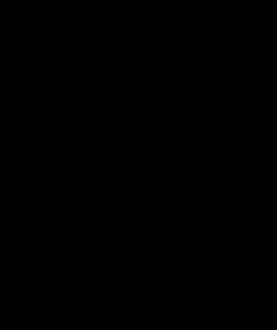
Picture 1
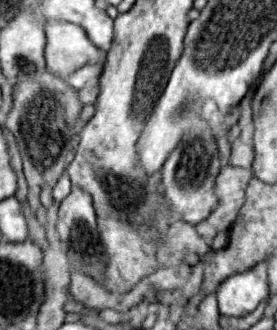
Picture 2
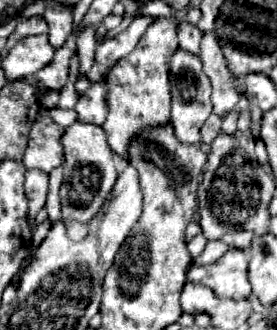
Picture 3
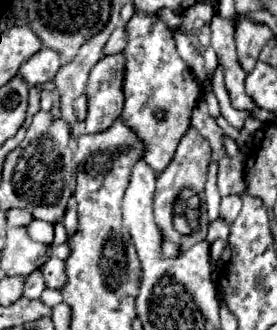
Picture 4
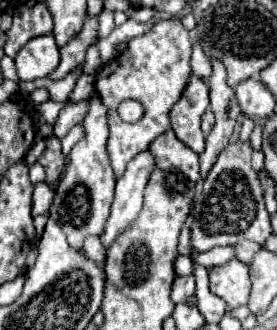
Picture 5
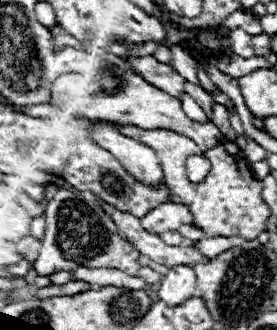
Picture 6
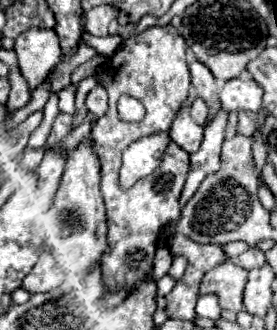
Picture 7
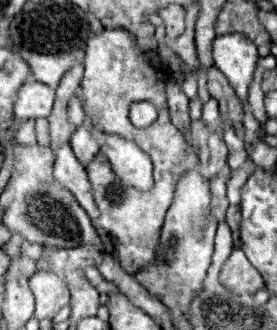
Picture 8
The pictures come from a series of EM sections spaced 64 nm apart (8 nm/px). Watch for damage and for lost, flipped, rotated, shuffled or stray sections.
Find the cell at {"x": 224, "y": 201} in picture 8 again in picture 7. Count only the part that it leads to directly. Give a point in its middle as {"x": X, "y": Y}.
{"x": 51, "y": 170}

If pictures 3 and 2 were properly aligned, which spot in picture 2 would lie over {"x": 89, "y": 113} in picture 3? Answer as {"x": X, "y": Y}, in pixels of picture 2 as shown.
{"x": 185, "y": 231}

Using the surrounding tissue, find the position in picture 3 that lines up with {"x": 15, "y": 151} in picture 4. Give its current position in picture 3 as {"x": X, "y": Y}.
{"x": 262, "y": 179}

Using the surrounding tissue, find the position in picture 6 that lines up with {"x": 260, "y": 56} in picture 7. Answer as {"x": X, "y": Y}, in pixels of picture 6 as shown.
{"x": 210, "y": 309}

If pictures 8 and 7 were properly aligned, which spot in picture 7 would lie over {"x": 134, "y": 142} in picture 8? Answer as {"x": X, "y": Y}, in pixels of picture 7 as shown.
{"x": 140, "y": 134}

